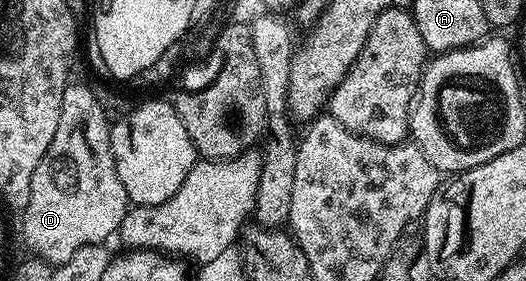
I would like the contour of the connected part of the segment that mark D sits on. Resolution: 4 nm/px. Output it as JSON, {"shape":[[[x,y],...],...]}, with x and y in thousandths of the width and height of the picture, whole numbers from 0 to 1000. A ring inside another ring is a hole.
{"shape":[[[131,292],[118,331],[118,402],[110,416],[110,473],[87,530],[65,630],[57,644],[57,730],[42,740],[46,765],[46,865],[63,911],[86,922],[89,936],[112,943],[133,929],[148,886],[173,865],[196,868],[222,833],[247,744],[240,673],[224,630],[213,541],[213,456],[194,402],[173,306],[160,295]]]}

